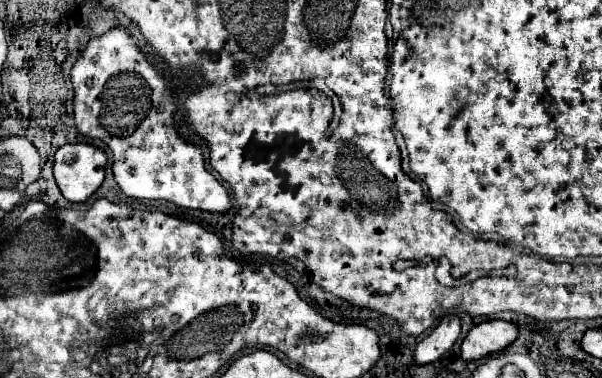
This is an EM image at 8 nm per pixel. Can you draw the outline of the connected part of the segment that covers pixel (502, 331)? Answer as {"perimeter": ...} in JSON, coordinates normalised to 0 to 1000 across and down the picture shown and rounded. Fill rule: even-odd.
{"perimeter":[[[827,844],[801,849],[774,886],[774,897],[767,907],[767,950],[784,955],[784,950],[811,944],[811,939],[850,913],[857,902],[857,892],[860,892],[857,854],[827,849]]]}

